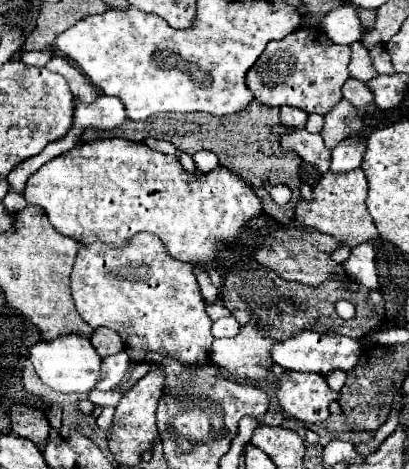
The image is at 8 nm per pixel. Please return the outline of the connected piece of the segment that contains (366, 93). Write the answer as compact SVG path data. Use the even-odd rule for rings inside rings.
M348 79L342 87L342 97L348 99L348 103L362 115L366 111L366 107L374 101L372 91L368 89L366 83L358 81L358 79Z

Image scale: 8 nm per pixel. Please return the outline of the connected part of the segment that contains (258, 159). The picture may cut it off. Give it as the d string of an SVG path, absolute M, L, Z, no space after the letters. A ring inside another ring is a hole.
M254 99L244 111L238 111L236 115L226 115L226 117L214 117L208 113L184 113L184 115L152 115L146 121L130 121L126 119L120 127L110 129L110 131L100 131L100 129L88 129L80 135L78 143L88 143L92 139L100 137L122 137L130 141L144 141L148 137L154 139L164 139L170 141L178 151L184 151L188 155L194 155L202 149L212 151L218 155L218 161L222 167L236 171L260 197L264 213L276 219L278 223L288 223L294 219L294 207L300 199L300 177L298 177L298 167L300 161L296 153L288 153L280 147L280 133L290 131L284 127L278 119L278 107L268 107ZM276 185L288 185L292 189L292 197L288 203L276 203L270 189Z

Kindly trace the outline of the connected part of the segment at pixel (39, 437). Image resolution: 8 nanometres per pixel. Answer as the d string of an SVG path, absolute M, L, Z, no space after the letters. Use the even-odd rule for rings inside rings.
M16 403L10 407L10 423L12 423L12 433L16 433L18 437L30 439L36 445L48 441L50 425L42 409Z

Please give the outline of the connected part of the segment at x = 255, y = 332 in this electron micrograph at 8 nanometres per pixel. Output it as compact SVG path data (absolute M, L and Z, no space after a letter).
M248 323L232 339L214 339L212 361L236 379L250 379L264 383L270 373L270 349L274 339L262 335L258 323Z

